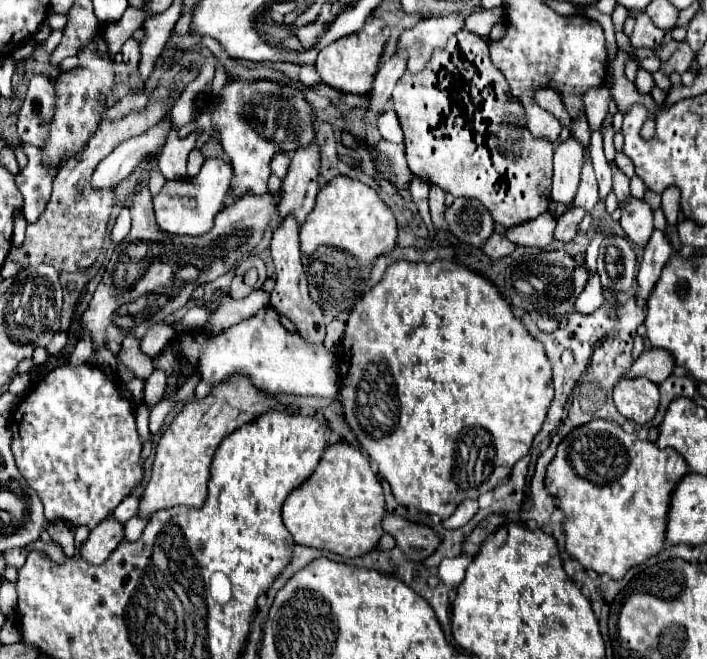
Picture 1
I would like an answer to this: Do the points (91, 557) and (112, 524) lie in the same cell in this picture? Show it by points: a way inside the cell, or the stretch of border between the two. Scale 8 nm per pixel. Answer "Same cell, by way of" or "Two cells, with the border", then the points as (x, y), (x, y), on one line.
Same cell, by way of (95, 545)

